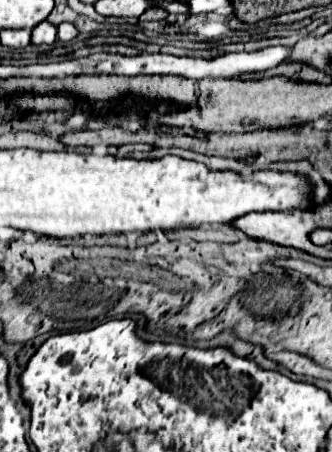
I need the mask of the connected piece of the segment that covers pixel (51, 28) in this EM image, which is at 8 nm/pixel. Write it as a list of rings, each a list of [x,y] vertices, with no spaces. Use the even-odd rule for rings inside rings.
[[[44,22],[44,24],[38,24],[34,30],[32,30],[32,44],[54,44],[58,40],[58,30],[54,24],[50,22]]]

